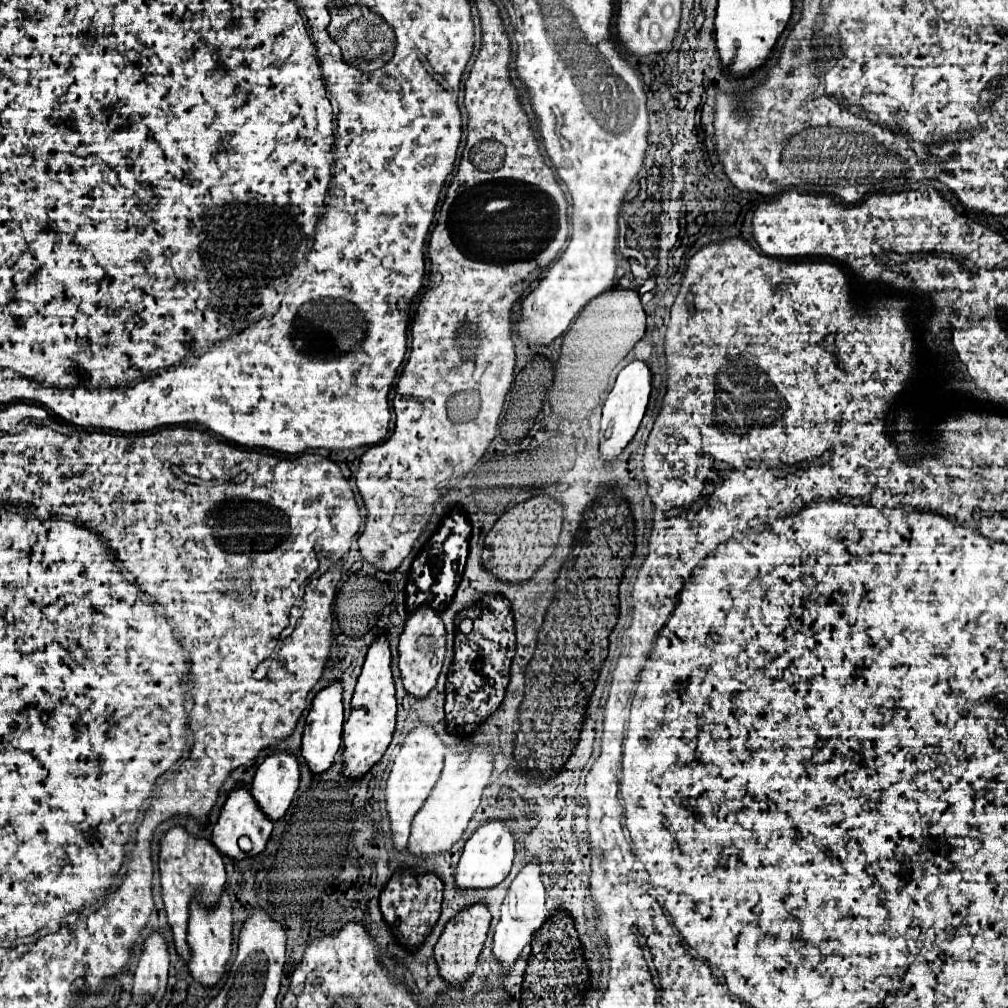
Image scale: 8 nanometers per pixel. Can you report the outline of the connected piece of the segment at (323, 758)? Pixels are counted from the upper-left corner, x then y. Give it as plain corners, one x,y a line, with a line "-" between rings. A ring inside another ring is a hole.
342,680
330,682
324,690
320,690
314,700
312,708
306,718
306,728
304,728
304,738
302,738
302,756
308,762
310,770
320,774
328,770
334,762
334,756
340,748
340,738
342,738
342,724
344,724
344,706
342,706

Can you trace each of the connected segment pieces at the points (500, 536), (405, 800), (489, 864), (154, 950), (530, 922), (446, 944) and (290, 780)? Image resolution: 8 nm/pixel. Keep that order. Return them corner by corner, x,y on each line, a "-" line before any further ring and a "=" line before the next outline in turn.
536,494
526,502
516,504
514,508
504,512
488,532
482,552
482,564
498,578
510,580
514,584
532,578
534,572
552,556
560,536
562,520
564,508
550,494
=
420,722
412,732
408,732
408,736
392,764
388,784
386,784
386,808
390,812
394,846
398,850
406,848
408,834
410,834
410,822
412,822
414,814
422,808
424,800
428,798
430,790
434,788
434,784
440,778
444,754
446,754
446,746
440,740
440,736
436,734
434,726
430,726
428,722
=
492,818
482,822
474,834
466,840
462,858
458,862
458,870
454,874
458,888
492,888
496,884
500,884
510,868
512,868
512,860
514,860
514,832
510,828
510,820
500,820
500,818
=
154,930
142,944
138,964
134,970
132,998
162,1000
168,980
168,948
162,932
=
532,856
530,862
524,864
524,868
518,872
518,876
512,880
508,894
502,902
502,916
494,930
494,956
504,964
504,972
510,970
510,966
518,960
524,946
530,944
532,934
542,926
546,920
546,906
544,906
544,884
542,884
542,870
538,856
=
484,902
470,904
462,912
458,912
452,920
448,920
448,924
444,926
444,932
440,934
440,940
434,948
434,958
436,958
440,976
446,982
450,982
452,986
460,986
472,976
476,962
478,962
478,954
480,954
486,934
488,934
488,926
490,926
490,910
=
274,752
264,758
252,780
252,796
270,820
286,814
298,790
300,764
294,752

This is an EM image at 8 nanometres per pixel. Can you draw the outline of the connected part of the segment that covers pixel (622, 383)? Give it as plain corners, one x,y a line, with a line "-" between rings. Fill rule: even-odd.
644,360
628,362
620,370
620,374
618,374
618,378
614,382
614,388
608,394
604,410
602,410
600,452
602,452
602,458
606,462
612,462
624,450
624,446
632,440
632,434
636,434
636,430
640,426
640,420
642,420
642,416
646,412
650,392
652,392
652,372
650,372
650,366

